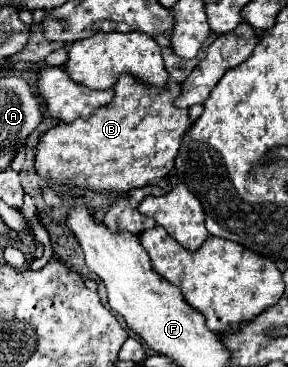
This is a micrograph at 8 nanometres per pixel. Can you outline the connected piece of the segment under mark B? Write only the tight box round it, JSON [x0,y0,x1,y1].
[36,74,190,194]

